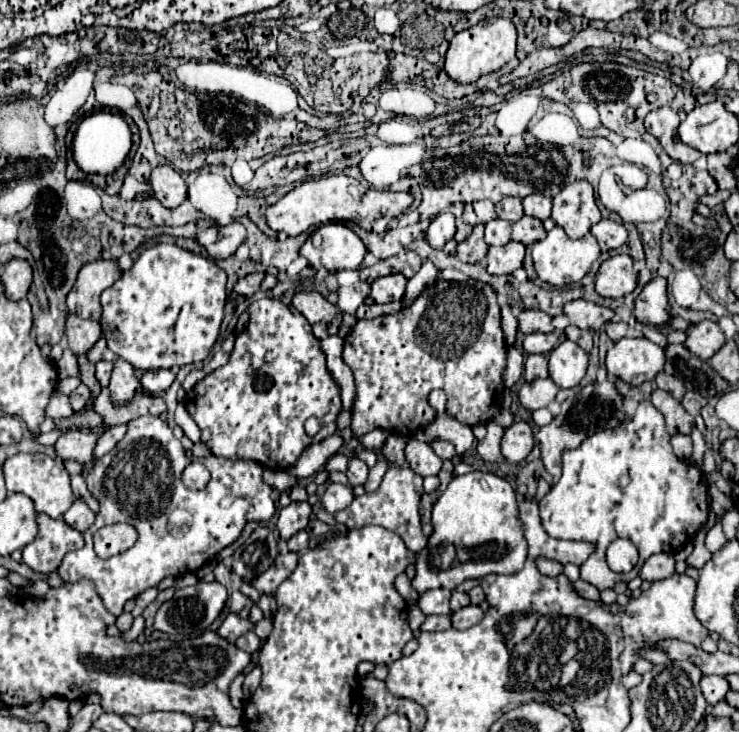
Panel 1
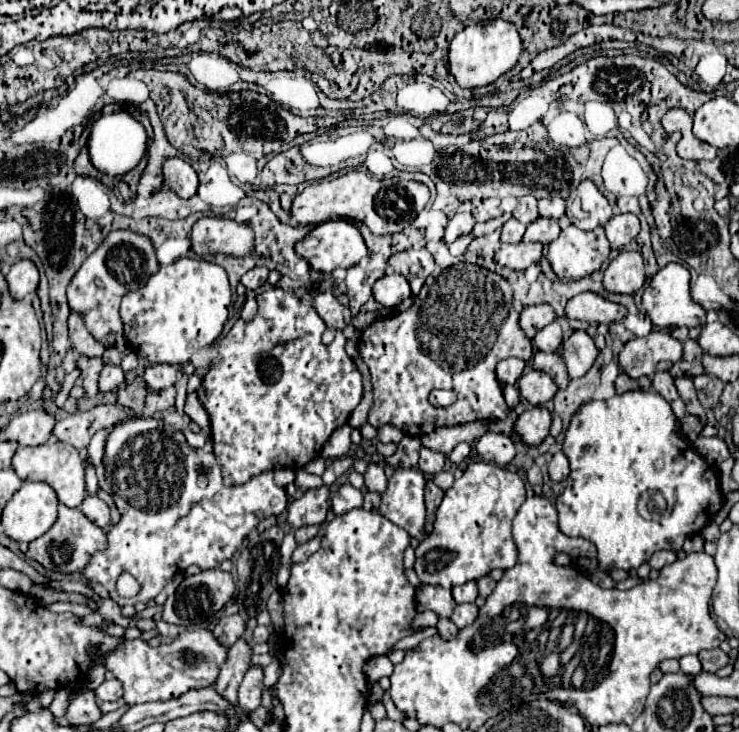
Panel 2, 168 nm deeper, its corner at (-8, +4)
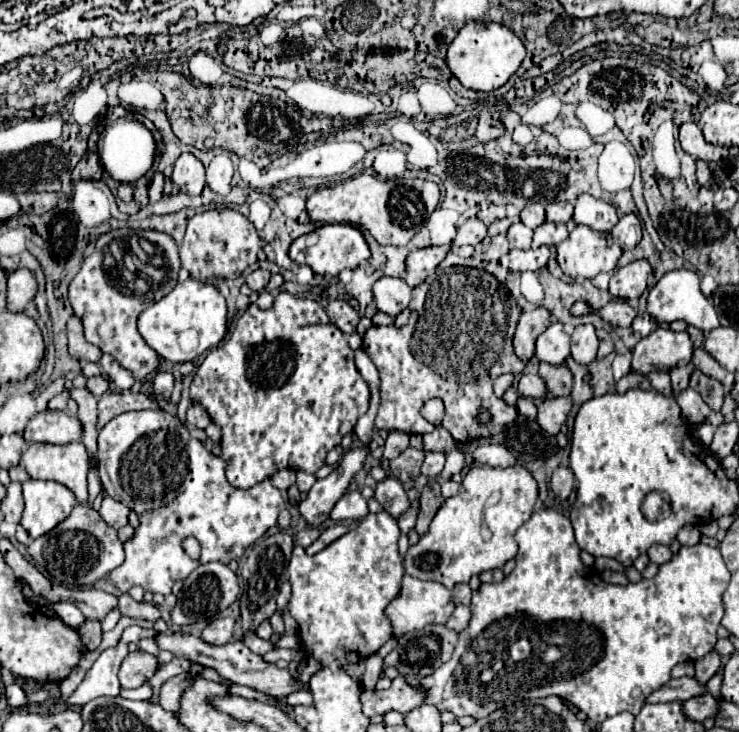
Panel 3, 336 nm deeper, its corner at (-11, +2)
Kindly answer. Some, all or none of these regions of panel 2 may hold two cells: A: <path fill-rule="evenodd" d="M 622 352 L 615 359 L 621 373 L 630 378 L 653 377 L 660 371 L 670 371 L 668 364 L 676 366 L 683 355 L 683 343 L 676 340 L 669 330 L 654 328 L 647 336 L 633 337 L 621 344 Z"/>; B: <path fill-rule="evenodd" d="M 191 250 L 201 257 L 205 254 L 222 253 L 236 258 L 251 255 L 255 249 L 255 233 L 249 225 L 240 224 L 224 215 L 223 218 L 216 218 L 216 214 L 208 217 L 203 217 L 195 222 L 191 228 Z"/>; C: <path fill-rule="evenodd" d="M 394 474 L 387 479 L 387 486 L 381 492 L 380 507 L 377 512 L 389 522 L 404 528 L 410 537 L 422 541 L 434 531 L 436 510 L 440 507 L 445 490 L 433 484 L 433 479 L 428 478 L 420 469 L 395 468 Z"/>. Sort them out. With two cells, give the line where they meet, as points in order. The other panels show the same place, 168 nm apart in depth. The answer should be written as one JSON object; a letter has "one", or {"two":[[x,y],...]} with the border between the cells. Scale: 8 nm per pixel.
{"A":"one","B":"one","C":{"two":[[428,478],[424,486],[425,520],[423,532],[425,536]]}}

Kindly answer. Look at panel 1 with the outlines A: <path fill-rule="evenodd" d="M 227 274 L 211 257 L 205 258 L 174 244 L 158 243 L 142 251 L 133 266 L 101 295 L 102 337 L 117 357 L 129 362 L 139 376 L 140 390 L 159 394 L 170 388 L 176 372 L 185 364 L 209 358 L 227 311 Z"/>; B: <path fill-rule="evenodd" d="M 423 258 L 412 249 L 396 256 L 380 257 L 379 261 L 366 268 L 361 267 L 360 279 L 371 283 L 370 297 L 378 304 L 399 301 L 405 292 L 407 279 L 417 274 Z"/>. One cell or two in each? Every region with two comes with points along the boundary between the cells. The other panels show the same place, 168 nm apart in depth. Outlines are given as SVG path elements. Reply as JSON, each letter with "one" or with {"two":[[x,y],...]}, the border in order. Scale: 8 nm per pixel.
{"A":{"two":[[140,372],[159,368],[171,369],[175,372]]},"B":{"two":[[406,279],[400,273],[391,273],[376,277],[371,283]]}}

